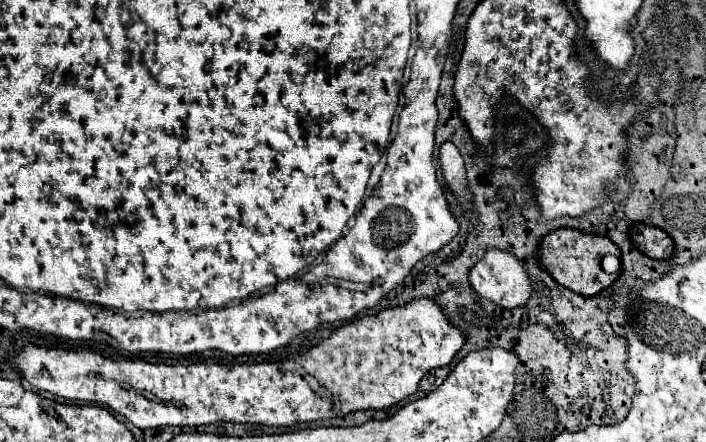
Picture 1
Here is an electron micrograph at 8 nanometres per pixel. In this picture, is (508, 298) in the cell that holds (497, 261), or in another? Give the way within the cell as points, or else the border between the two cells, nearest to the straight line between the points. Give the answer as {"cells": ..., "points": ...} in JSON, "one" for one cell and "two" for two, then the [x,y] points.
{"cells":"one","points":[[508,296]]}

